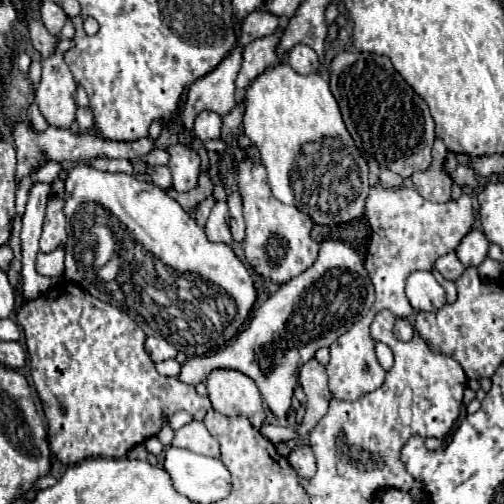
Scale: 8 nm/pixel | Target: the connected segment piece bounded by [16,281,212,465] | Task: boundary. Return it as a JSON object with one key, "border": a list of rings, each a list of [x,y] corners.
{"border":[[[60,281],[38,299],[24,303],[16,319],[26,335],[30,373],[48,419],[48,443],[62,465],[76,465],[90,457],[124,457],[134,445],[158,435],[166,419],[176,411],[204,419],[212,407],[208,395],[198,395],[194,385],[182,383],[178,377],[164,377],[156,371],[144,349],[146,335],[126,313],[98,301],[70,281]]]}

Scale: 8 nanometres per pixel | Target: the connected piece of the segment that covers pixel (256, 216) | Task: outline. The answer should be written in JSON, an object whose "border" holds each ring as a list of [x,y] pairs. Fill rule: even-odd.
{"border":[[[240,159],[240,161],[234,161],[232,169],[236,171],[234,179],[238,183],[238,193],[242,195],[242,205],[244,205],[244,221],[246,221],[244,257],[246,257],[246,263],[252,265],[252,269],[258,275],[262,275],[264,279],[270,279],[272,283],[278,283],[278,285],[288,283],[292,277],[304,273],[318,257],[318,243],[310,237],[314,221],[308,215],[304,215],[302,211],[298,211],[294,205],[286,205],[270,193],[270,187],[266,185],[266,169],[262,163],[252,163],[250,159]]]}

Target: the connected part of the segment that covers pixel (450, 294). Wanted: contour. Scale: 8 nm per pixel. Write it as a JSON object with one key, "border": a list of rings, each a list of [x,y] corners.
{"border":[[[436,269],[432,271],[434,273],[434,277],[438,279],[438,283],[444,287],[444,291],[446,291],[446,303],[454,303],[456,301],[456,283],[454,281],[446,281]]]}

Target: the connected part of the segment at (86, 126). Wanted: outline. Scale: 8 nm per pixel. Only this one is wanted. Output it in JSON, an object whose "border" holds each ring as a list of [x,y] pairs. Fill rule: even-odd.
{"border":[[[86,107],[86,109],[78,109],[78,113],[76,113],[76,123],[78,123],[80,133],[86,133],[86,131],[90,131],[90,129],[94,127],[94,119],[92,119],[92,113],[90,113],[88,107]]]}

